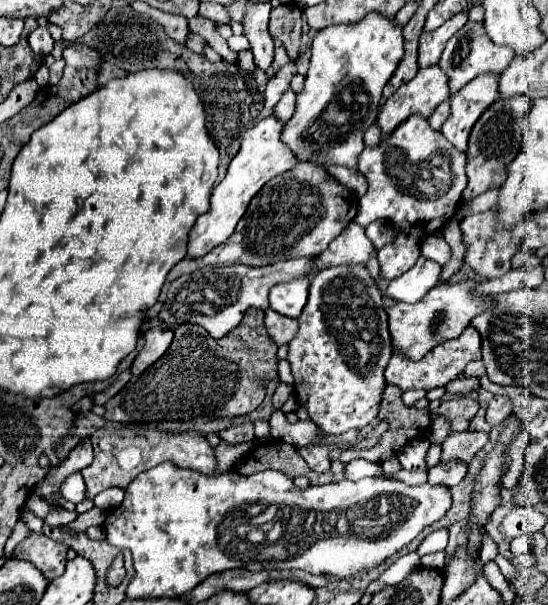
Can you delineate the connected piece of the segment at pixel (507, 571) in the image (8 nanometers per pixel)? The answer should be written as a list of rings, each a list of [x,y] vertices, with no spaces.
[[[496,555],[496,559],[494,559],[494,563],[500,567],[500,571],[502,571],[502,575],[510,581],[510,579],[514,579],[516,577],[516,567],[514,567],[514,563],[510,561],[510,559],[506,559],[506,557],[502,557],[502,555]]]

